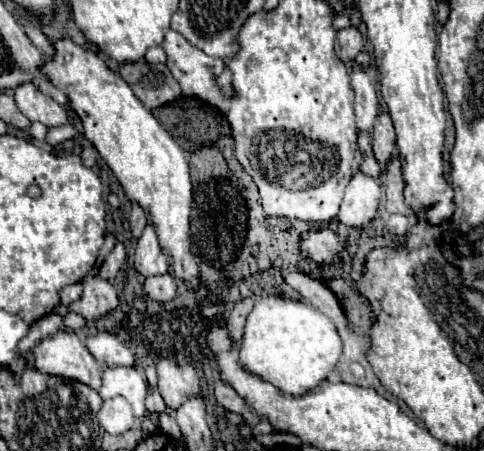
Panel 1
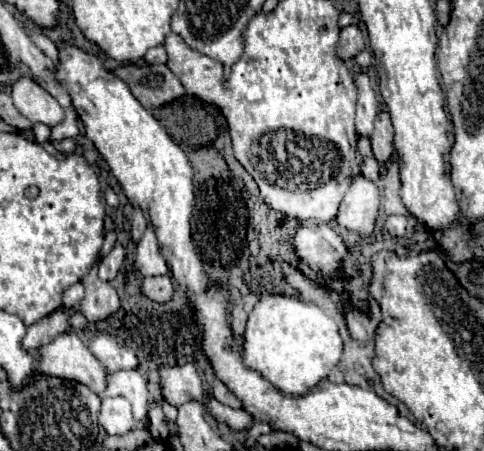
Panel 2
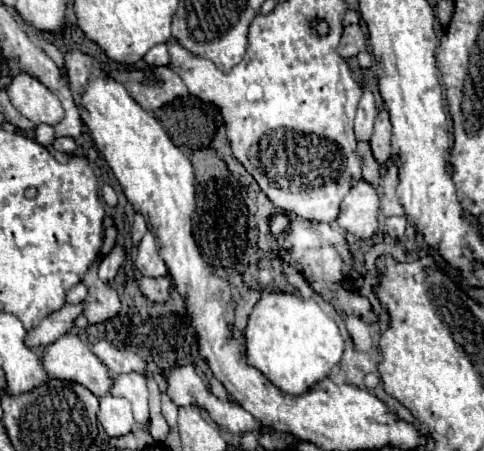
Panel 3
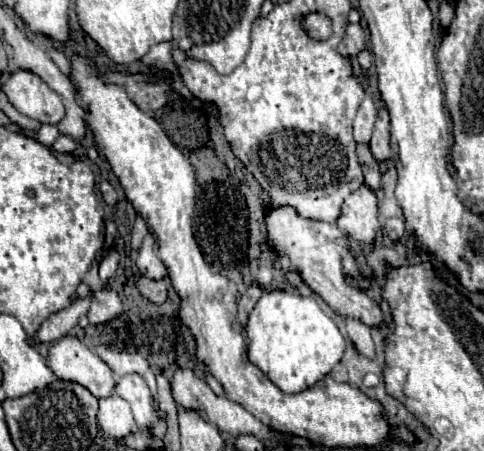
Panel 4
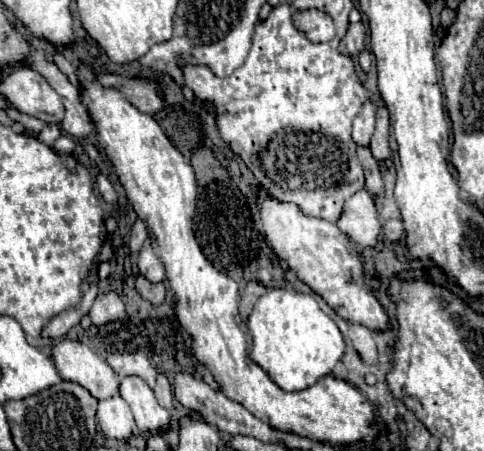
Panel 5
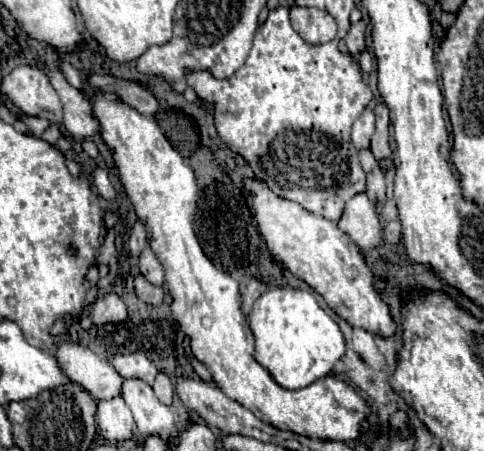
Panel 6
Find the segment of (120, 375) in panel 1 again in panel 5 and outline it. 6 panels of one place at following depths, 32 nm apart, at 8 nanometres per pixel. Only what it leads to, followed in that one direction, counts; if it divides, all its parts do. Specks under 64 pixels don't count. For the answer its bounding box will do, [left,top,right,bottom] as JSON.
[118,376,172,432]

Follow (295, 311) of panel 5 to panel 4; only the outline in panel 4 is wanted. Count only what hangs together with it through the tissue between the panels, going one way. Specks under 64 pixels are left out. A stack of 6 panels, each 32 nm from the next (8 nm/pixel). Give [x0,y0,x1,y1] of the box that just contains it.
[248,290,344,394]

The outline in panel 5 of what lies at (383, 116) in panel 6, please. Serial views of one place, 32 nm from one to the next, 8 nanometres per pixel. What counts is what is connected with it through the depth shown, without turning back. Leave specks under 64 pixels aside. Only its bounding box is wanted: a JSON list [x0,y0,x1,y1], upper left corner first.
[370,106,392,160]

